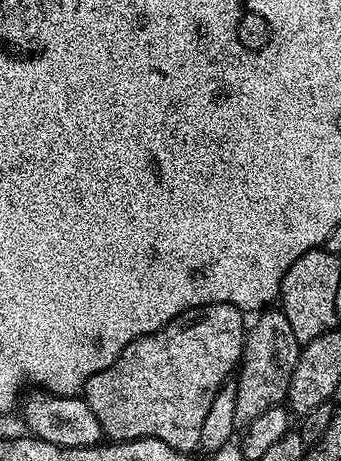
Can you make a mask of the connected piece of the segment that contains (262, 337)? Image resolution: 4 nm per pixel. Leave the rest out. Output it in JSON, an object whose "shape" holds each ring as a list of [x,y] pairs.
{"shape":[[[280,311],[260,314],[257,322],[248,326],[245,334],[245,352],[241,354],[239,372],[235,377],[237,398],[235,399],[235,423],[238,427],[250,425],[263,411],[282,404],[288,398],[291,375],[303,348],[295,339],[287,315]]]}

